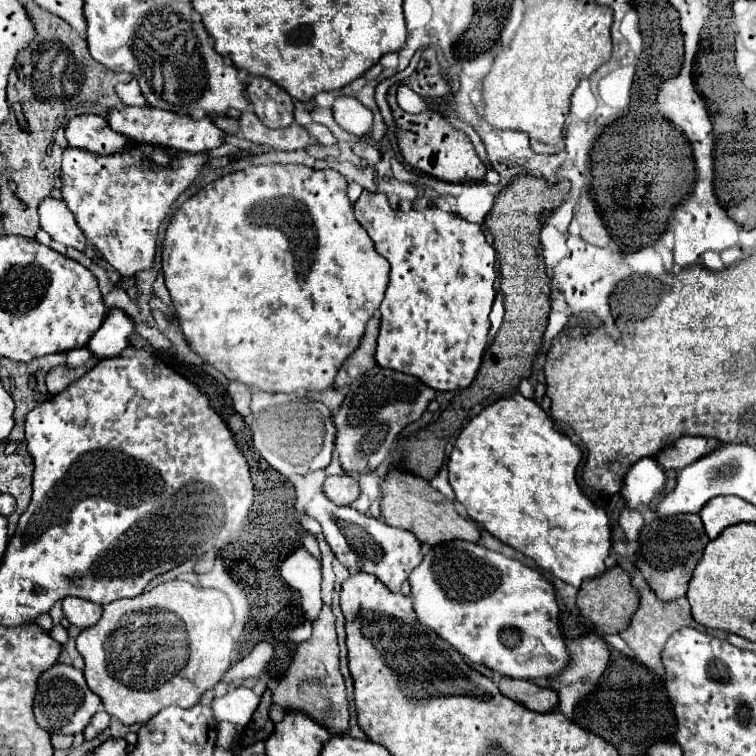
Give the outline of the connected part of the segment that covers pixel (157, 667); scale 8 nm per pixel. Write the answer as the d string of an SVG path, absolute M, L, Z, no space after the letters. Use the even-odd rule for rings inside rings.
M181 580L159 584L135 598L105 604L99 622L91 628L85 628L77 636L77 650L85 660L85 680L101 698L105 712L125 726L143 724L167 706L191 708L209 688L213 688L223 678L231 666L231 624L233 606L221 590L205 590Z

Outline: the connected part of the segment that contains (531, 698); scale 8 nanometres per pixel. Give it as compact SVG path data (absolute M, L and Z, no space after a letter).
M503 678L499 682L501 694L507 698L523 704L525 708L533 712L551 712L557 708L557 692L551 688L541 688L537 684L531 684L527 680L507 680Z

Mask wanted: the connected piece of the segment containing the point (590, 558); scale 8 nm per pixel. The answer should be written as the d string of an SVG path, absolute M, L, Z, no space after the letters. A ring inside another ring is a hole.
M511 394L489 404L461 428L449 454L447 470L455 498L465 506L471 520L503 544L533 558L543 570L579 588L585 578L597 578L605 572L605 558L611 548L611 528L605 510L593 506L577 484L575 472L579 462L581 450L553 428L553 420L541 406L521 394Z

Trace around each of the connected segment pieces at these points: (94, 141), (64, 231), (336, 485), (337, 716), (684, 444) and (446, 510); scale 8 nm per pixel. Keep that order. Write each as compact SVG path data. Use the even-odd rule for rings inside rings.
M81 114L73 116L65 128L65 138L69 146L91 150L93 154L115 154L125 148L129 140L109 128L103 116Z
M47 196L45 200L41 200L39 204L39 220L41 220L41 228L57 242L83 250L87 240L83 236L83 232L79 230L75 216L71 214L71 210L65 206L63 200L51 198Z
M345 474L327 476L323 482L323 492L331 502L345 506L345 504L351 504L359 496L359 482Z
M323 606L321 614L313 622L313 636L307 642L301 642L297 646L297 654L291 662L291 668L279 680L273 694L271 690L263 692L257 712L253 714L251 722L247 724L243 732L243 744L253 744L257 740L269 738L275 726L273 720L269 718L269 708L273 702L281 706L283 710L299 710L307 714L311 720L327 728L331 736L349 734L349 702L345 694L345 682L339 672L339 646L337 646L337 634L335 634L335 616L329 606Z
M679 438L675 444L669 444L657 454L657 460L665 464L667 470L681 470L699 458L715 452L721 446L719 440L711 438Z
M393 468L387 472L387 476L381 482L381 492L383 492L383 500L381 500L381 518L385 520L385 524L401 528L401 530L409 530L413 532L423 544L437 544L437 542L445 542L445 540L469 540L469 542L477 542L479 540L479 530L477 526L467 520L461 518L453 506L453 502L447 502L447 498L437 492L435 488L431 488L431 484L407 470L401 468Z

